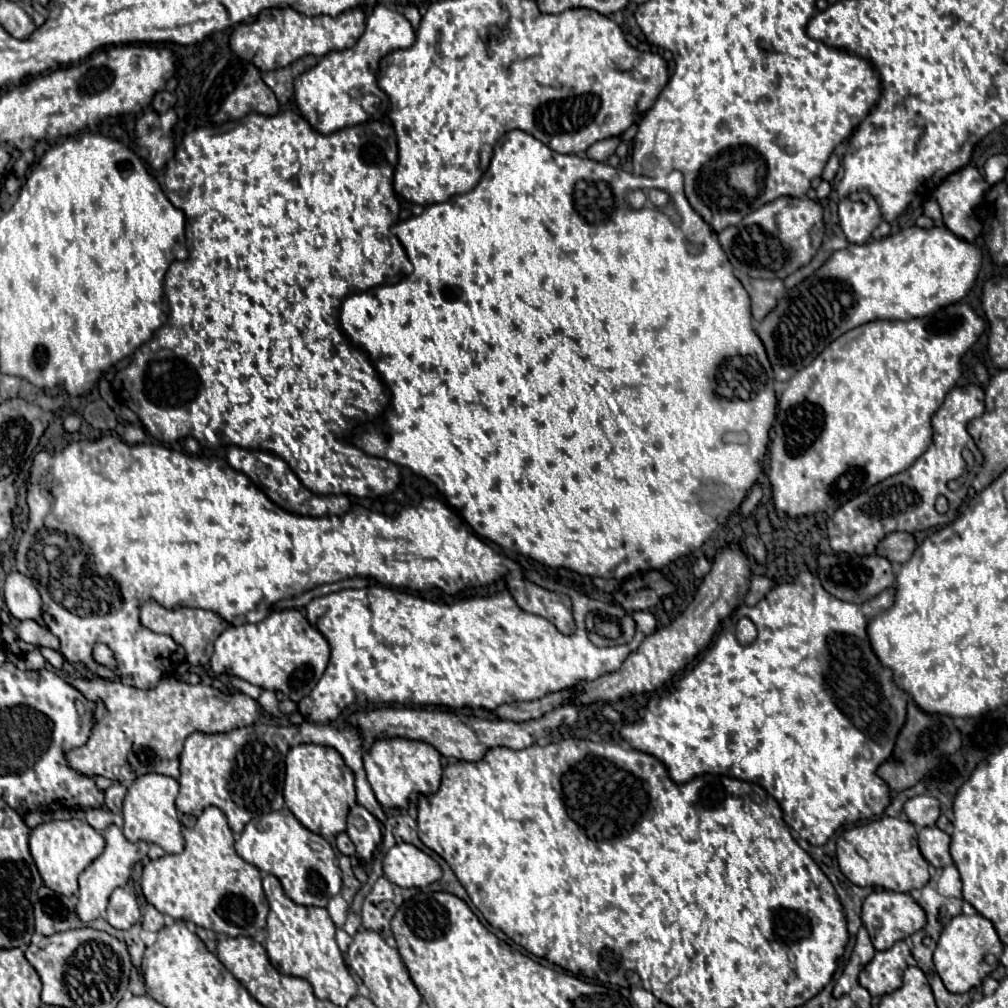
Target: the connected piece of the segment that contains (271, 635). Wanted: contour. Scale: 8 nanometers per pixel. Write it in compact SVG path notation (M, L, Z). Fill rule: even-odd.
M296 609L274 611L260 623L244 623L228 627L214 641L210 667L220 675L236 675L252 685L268 691L282 691L292 701L306 697L322 677L330 659L326 637Z

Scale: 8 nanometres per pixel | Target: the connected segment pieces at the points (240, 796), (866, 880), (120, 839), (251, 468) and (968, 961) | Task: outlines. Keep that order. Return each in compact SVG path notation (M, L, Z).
M304 721L302 725L278 727L254 723L244 729L232 729L230 733L192 733L184 749L180 753L180 793L176 799L176 807L180 813L188 813L198 817L208 805L216 805L224 811L228 825L234 833L240 833L244 825L260 815L270 811L278 811L284 807L284 757L292 745L298 743L322 743L338 749L346 759L348 767L356 775L356 795L358 803L364 805L380 823L386 823L386 815L376 801L372 787L366 781L366 773L362 767L362 743L360 731L352 725L332 727L332 725L314 725Z
M882 817L864 825L854 825L838 837L838 865L840 871L860 887L882 887L888 891L906 893L922 889L930 879L930 865L918 849L916 829L910 821L898 817Z
M108 825L104 831L102 831L104 839L106 839L106 849L104 853L94 859L80 875L78 883L80 883L80 893L78 893L78 917L82 921L94 921L96 917L104 915L106 907L108 907L108 897L114 889L126 885L126 881L130 879L130 873L132 873L132 867L142 859L142 853L146 853L146 849L142 847L142 843L130 843L122 829L116 827L116 825Z
M230 445L228 463L232 469L248 475L256 487L260 487L276 505L280 505L282 509L286 509L290 513L322 517L322 515L344 515L350 509L350 499L346 495L324 495L324 497L314 495L310 489L306 489L300 483L300 479L292 473L292 469L288 467L288 463L284 459L280 459L268 451L250 451L250 449Z
M956 915L938 939L938 947L934 951L934 965L944 981L946 989L952 993L966 993L974 987L980 987L982 981L998 967L1004 945L996 935L992 921L976 915Z

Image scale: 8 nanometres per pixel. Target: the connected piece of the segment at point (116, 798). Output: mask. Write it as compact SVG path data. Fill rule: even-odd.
M114 783L112 787L106 789L106 807L112 811L112 813L122 813L122 801L126 797L126 787L120 785L120 783Z

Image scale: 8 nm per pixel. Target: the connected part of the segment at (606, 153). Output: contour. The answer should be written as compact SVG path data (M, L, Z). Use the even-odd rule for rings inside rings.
M611 137L606 140L600 141L600 143L596 143L596 145L592 145L588 151L586 151L586 155L590 157L590 159L596 159L596 161L606 161L612 153L615 153L617 146L621 142L621 137Z

